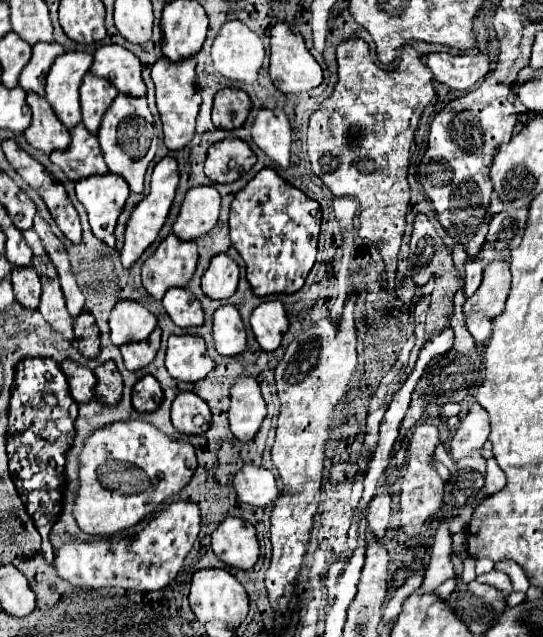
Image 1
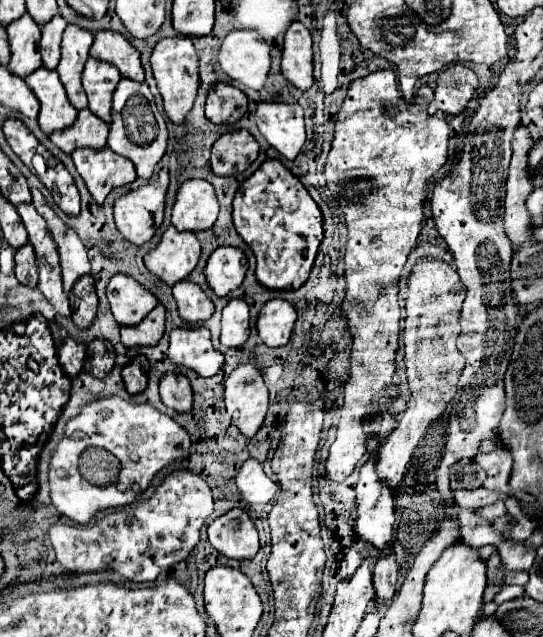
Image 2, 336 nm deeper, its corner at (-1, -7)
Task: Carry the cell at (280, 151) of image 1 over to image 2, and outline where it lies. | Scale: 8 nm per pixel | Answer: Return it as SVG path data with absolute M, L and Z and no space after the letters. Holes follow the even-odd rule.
M259 103L255 123L271 147L293 161L305 143L303 109L293 103Z

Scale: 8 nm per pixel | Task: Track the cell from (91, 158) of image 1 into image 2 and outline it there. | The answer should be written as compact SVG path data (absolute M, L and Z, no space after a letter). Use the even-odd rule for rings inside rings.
M89 109L79 111L77 121L63 129L63 131L55 131L53 135L49 135L49 139L67 155L71 155L77 149L103 149L107 143L107 133L109 127L97 119Z

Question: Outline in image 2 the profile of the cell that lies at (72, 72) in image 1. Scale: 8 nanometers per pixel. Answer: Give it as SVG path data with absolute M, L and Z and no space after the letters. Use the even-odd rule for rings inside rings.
M67 25L63 33L63 43L61 43L61 61L57 65L59 79L67 91L69 103L81 111L87 107L87 97L81 87L81 73L83 65L89 57L89 49L93 43L93 35L81 27Z

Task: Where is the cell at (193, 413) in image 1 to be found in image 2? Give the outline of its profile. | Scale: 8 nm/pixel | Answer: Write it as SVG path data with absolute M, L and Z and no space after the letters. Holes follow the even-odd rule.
M177 373L163 375L159 383L159 393L161 393L161 401L167 407L175 409L177 413L189 413L193 409L193 391L185 375L177 375Z

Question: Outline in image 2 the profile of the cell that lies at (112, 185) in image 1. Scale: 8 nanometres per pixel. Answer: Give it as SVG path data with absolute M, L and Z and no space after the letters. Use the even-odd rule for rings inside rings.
M109 147L105 151L73 151L71 157L97 205L103 205L111 189L129 185L137 177L133 163Z

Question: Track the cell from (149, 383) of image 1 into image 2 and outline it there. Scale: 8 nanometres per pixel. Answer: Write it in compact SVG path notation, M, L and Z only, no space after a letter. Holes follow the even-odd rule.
M145 357L133 359L133 363L127 363L123 369L123 381L129 391L129 395L137 395L147 387L147 373L149 373L149 361Z

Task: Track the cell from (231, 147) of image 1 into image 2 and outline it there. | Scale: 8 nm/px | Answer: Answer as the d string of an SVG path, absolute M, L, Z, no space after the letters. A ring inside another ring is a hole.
M231 131L221 135L211 149L211 171L219 177L243 173L259 155L259 143L249 131Z

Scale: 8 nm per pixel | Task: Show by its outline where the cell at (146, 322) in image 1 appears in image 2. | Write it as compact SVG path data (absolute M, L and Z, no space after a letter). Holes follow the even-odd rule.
M115 275L109 281L107 299L121 327L135 327L157 307L157 299L129 275Z

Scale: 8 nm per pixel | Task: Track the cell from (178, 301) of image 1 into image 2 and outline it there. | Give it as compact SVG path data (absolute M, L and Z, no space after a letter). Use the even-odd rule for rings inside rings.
M179 281L173 285L171 291L173 291L173 297L179 307L179 317L183 321L197 323L197 321L207 321L213 315L215 307L213 307L211 299L195 283Z

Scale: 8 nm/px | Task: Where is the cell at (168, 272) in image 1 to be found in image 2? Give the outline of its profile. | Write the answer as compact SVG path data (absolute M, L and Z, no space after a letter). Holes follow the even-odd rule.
M169 227L161 243L145 255L145 267L165 285L173 287L177 281L189 277L199 261L199 241L193 231L177 231Z

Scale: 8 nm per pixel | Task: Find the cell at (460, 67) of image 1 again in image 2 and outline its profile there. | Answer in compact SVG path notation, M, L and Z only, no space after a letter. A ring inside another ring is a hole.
M455 63L447 71L441 73L441 81L437 79L435 97L429 105L429 111L435 113L439 109L449 115L461 113L467 107L467 103L471 101L477 87L479 87L477 75L469 67Z

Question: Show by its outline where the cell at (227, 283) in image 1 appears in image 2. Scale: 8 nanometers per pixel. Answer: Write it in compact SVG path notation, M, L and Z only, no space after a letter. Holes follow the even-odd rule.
M225 245L217 247L211 253L205 267L205 277L215 295L225 297L243 283L245 271L247 271L247 259L243 251Z

